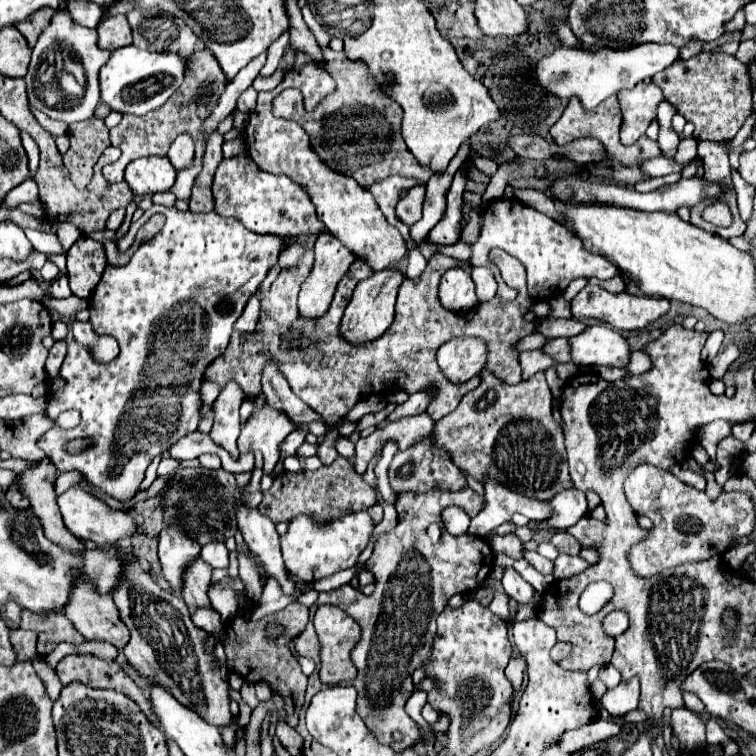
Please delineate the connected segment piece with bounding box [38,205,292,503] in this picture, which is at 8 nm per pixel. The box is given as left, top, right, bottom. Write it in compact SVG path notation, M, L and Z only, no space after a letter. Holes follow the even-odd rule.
M152 205L152 209L144 213L144 219L150 217L152 213L162 213L166 217L166 225L162 227L162 231L156 237L152 237L148 243L144 243L132 255L128 265L106 267L100 283L96 285L96 289L92 293L92 299L90 299L90 303L92 303L90 321L92 321L94 331L100 335L116 337L120 349L119 354L112 363L100 365L100 363L92 361L90 351L86 347L78 345L76 341L68 343L68 355L66 355L62 369L60 369L60 377L66 381L66 387L50 397L46 415L52 421L56 421L62 411L76 409L82 419L76 429L66 431L62 427L52 427L38 441L40 449L44 449L44 453L52 459L52 463L56 465L58 471L76 469L84 475L84 479L88 483L92 483L94 487L102 489L106 495L110 495L112 499L122 501L122 503L130 501L136 495L136 491L140 489L140 483L144 479L144 471L146 471L148 463L152 461L152 457L166 453L166 449L174 441L178 441L186 433L196 431L194 427L198 425L198 419L200 419L198 417L198 409L200 409L200 397L198 397L200 379L198 379L198 375L202 375L206 365L210 365L220 353L224 353L224 349L230 341L234 321L240 317L246 301L258 291L258 287L266 279L268 271L278 265L280 253L292 241L292 239L280 239L280 237L272 237L272 235L252 233L252 231L244 229L244 225L240 225L240 221L236 221L232 217L220 217L216 213L196 215L190 211L178 211L176 207L166 209L160 205ZM206 315L208 315L208 333L204 339L202 329L206 323ZM192 369L194 369L194 377L188 383L184 383L184 389L176 389L176 395L180 397L178 419L174 419L176 413L146 413L146 417L136 417L136 405L132 399L132 391L140 387L144 371L150 371L150 373L146 373L146 383L140 389L150 391L154 387L164 387L164 385L186 381L190 377ZM76 437L92 437L94 443L92 443L92 447L88 447L80 455L68 455L64 443L70 439L76 439Z

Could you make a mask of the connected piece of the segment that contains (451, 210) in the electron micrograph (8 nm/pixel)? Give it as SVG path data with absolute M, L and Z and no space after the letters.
M464 165L456 171L452 187L448 191L448 205L446 205L446 213L444 217L436 223L436 227L428 233L426 241L432 243L456 243L460 239L460 229L458 223L462 219L460 213L460 205L462 205L462 193L466 187L466 179L468 179L468 171L464 169Z

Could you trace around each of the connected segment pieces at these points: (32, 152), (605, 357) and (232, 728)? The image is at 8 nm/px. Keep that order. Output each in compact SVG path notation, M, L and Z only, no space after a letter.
M28 133L22 135L22 145L24 145L26 155L28 155L28 169L30 169L30 177L32 177L34 171L38 169L38 147L36 147L36 143L30 139Z
M590 325L584 329L584 333L570 337L568 343L570 361L578 367L582 365L622 367L628 363L630 347L626 339L606 325Z
M232 717L232 725L228 725L228 729L220 729L220 735L224 737L226 745L236 745L236 731L238 731L238 717Z

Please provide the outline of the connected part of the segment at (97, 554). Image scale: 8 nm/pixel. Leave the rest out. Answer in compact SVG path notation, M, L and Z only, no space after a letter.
M102 547L94 551L84 551L84 571L88 573L88 579L96 585L98 593L110 593L116 585L122 563L118 563L116 555L106 553Z

